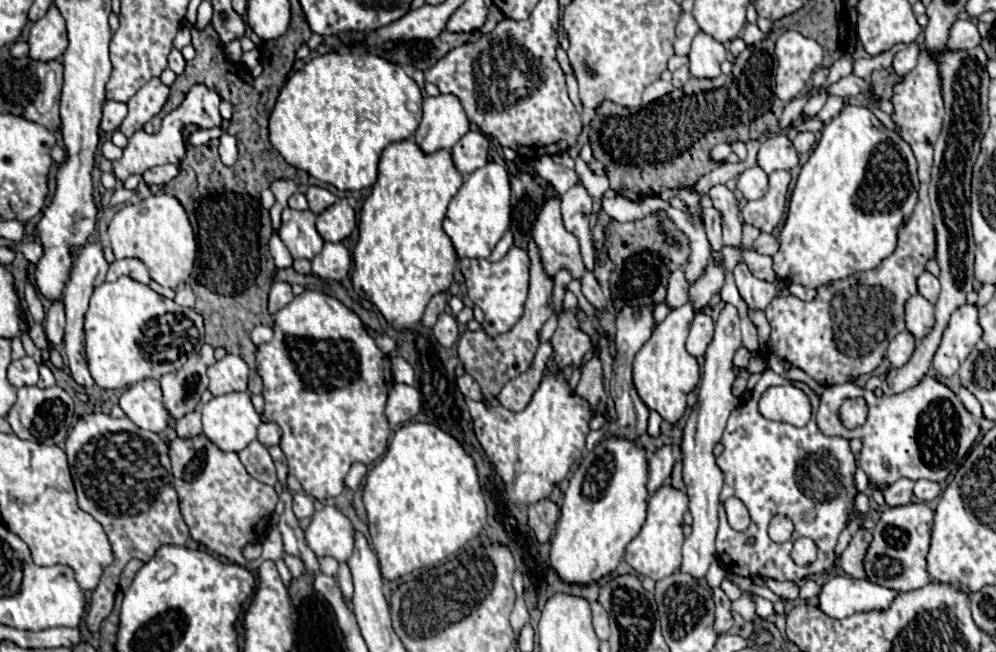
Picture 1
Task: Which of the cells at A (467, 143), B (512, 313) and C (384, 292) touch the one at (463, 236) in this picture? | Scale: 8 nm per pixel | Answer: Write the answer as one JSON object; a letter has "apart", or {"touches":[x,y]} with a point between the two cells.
{"A":{"touches":[476,169]},"B":{"touches":[473,257]},"C":{"touches":[444,217]}}

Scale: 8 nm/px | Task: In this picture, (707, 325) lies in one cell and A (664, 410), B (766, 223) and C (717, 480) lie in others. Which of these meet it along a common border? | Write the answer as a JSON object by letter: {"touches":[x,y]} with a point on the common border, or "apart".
{"A":{"touches":[686,339]},"B":"apart","C":{"touches":[710,341]}}

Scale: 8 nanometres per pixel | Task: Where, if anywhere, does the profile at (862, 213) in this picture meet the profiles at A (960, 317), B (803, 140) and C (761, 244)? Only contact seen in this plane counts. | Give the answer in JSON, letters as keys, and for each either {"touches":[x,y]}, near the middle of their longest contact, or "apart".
{"A":"apart","B":{"touches":[813,145]},"C":{"touches":[777,248]}}

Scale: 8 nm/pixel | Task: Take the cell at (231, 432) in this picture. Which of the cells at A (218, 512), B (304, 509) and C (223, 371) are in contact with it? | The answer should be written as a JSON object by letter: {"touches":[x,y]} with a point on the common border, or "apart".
{"A":{"touches":[217,445]},"B":"apart","C":{"touches":[229,392]}}

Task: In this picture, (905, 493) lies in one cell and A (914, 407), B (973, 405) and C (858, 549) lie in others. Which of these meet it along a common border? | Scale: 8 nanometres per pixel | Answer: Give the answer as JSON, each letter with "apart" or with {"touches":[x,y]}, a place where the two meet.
{"A":{"touches":[898,479]},"B":"apart","C":"apart"}

